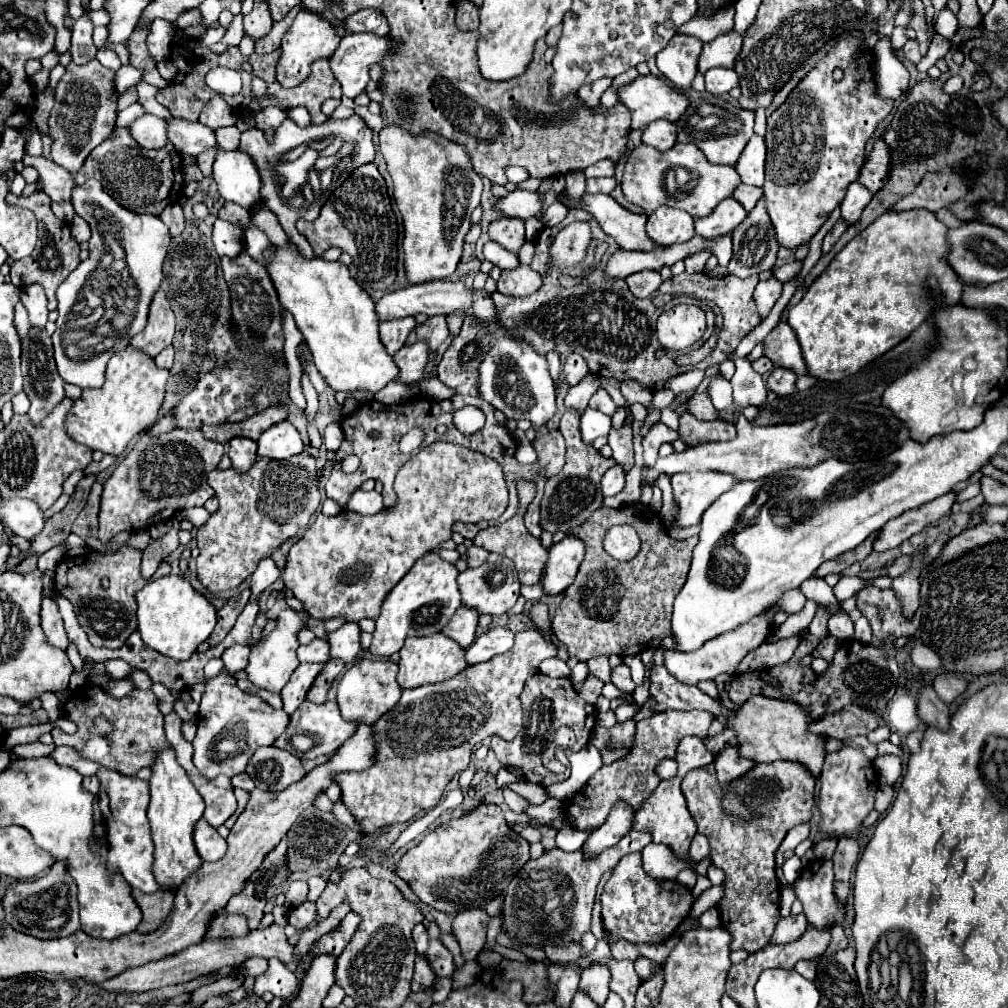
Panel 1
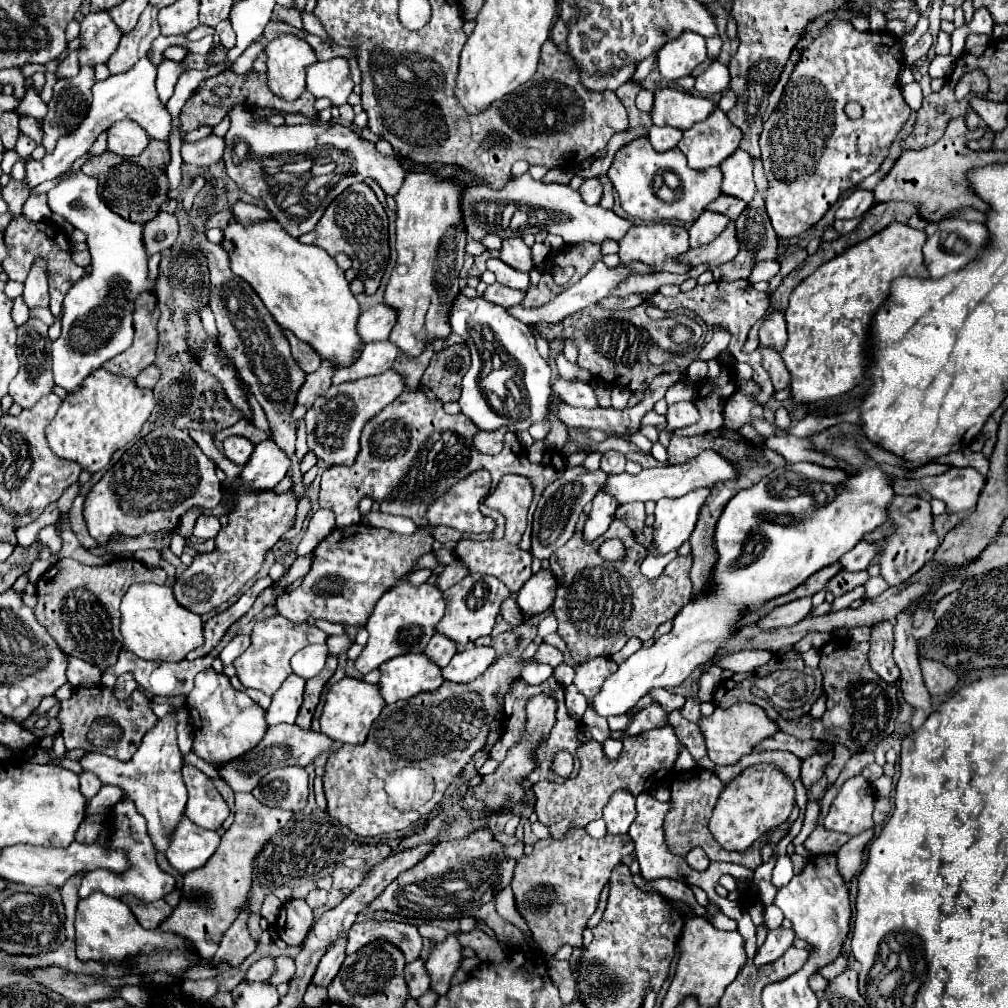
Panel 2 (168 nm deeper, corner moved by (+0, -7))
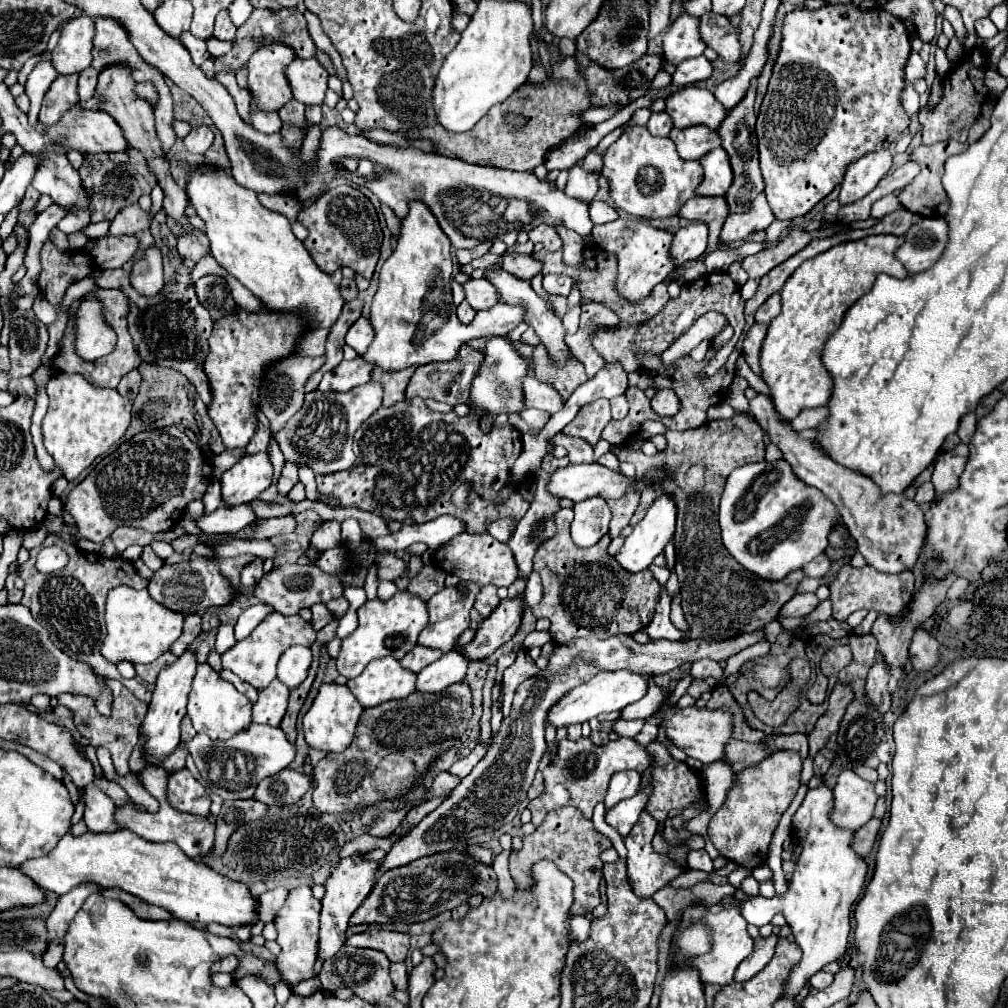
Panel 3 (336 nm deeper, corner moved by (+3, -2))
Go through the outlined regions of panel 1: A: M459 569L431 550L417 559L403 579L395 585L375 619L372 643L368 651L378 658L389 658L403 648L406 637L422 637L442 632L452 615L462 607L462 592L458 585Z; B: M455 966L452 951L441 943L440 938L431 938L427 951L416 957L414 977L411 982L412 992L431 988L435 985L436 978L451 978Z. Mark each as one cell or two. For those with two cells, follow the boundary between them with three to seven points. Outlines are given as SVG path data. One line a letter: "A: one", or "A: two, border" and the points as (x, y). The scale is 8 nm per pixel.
A: one
B: two, border (425, 954), (427, 962), (433, 968), (437, 977)

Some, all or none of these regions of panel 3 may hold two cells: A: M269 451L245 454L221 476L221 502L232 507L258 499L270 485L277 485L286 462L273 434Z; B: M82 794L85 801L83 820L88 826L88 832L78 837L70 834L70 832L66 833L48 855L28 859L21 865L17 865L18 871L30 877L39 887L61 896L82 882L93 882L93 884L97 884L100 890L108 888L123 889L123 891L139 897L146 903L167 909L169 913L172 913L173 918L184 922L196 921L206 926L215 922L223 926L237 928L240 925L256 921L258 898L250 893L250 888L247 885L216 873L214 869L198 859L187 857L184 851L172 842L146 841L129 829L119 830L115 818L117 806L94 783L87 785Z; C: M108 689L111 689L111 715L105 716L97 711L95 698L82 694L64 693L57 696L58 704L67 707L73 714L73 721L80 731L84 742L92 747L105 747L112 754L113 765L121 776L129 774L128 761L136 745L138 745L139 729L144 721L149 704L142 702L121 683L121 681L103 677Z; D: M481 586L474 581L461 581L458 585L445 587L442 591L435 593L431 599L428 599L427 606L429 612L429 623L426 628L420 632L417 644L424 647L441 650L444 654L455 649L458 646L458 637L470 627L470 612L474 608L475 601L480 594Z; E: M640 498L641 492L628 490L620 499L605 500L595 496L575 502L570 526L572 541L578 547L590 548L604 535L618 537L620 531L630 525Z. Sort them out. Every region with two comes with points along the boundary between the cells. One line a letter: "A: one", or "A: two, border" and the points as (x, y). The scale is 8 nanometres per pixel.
A: two, border (268, 452), (267, 456), (273, 465), (273, 476), (271, 479), (273, 484)
B: two, border (88, 830), (93, 832), (113, 832), (119, 830)
C: one
D: one
E: two, border (607, 500), (606, 502), (610, 509), (609, 533)

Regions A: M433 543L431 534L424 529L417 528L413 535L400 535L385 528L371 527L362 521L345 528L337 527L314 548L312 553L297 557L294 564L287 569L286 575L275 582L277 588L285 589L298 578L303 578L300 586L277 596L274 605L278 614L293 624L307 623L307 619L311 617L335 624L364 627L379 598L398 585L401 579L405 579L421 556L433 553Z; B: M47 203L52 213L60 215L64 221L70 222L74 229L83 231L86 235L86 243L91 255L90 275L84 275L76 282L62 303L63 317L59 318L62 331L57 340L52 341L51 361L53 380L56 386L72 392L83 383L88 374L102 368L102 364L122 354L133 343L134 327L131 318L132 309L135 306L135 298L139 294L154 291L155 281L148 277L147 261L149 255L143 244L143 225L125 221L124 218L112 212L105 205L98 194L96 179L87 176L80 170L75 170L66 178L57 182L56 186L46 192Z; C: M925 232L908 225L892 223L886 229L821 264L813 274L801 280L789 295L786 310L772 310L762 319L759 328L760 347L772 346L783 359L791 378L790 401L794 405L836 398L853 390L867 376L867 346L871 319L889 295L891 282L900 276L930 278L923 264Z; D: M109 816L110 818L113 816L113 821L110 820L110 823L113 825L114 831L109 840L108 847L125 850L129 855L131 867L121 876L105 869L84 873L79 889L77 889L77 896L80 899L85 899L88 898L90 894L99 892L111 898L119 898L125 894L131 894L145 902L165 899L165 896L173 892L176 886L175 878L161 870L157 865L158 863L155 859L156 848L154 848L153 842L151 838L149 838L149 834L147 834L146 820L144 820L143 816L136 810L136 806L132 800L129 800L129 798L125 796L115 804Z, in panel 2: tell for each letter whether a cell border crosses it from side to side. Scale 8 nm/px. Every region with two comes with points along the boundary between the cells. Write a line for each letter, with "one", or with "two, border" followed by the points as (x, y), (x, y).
A: two, border (312, 553), (313, 557), (310, 568), (303, 578)
B: one
C: two, border (784, 310), (786, 341), (778, 352)
D: one

